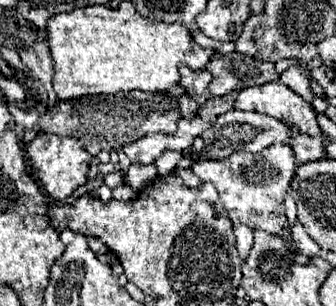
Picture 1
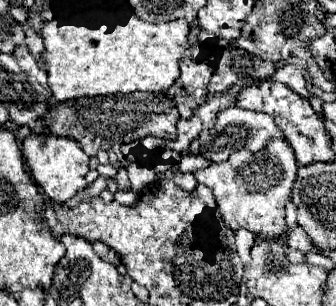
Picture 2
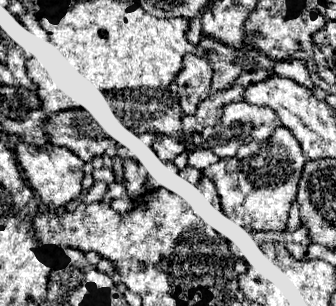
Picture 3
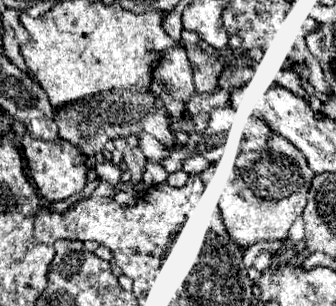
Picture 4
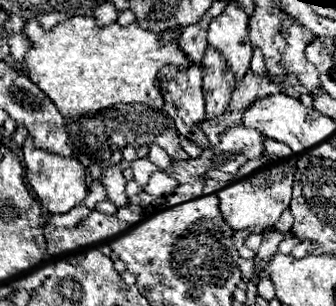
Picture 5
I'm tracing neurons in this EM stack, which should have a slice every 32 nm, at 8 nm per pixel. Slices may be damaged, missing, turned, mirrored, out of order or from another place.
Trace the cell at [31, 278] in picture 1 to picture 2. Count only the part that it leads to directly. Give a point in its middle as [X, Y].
[20, 256]

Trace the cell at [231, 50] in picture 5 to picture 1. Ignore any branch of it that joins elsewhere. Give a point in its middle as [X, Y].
[228, 9]

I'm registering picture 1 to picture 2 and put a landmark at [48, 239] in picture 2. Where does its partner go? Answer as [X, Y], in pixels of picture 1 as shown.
[47, 238]

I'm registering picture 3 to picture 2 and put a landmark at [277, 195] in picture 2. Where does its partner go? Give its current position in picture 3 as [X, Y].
[282, 189]

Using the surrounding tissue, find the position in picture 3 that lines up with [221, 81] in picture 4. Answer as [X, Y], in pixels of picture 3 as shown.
[238, 81]

